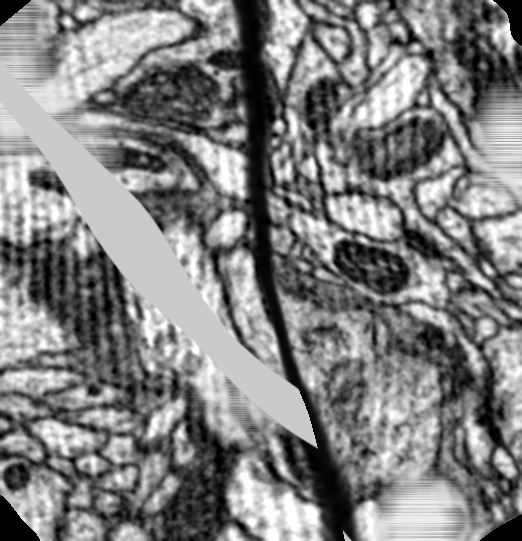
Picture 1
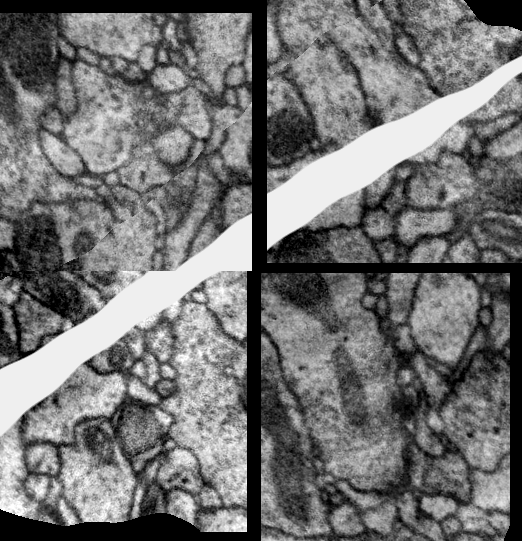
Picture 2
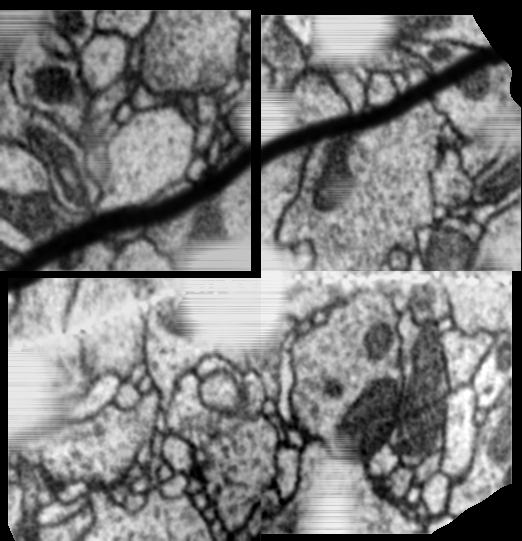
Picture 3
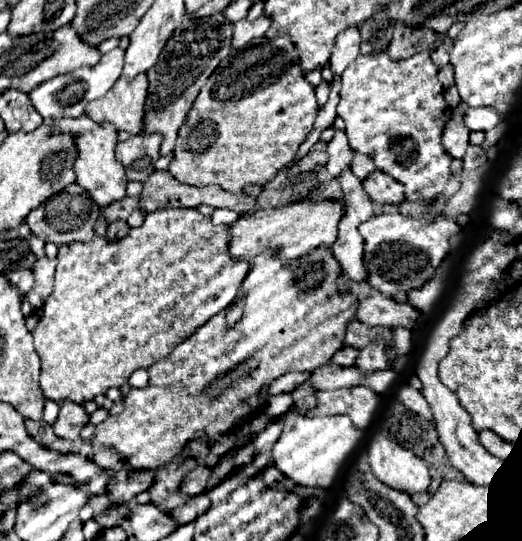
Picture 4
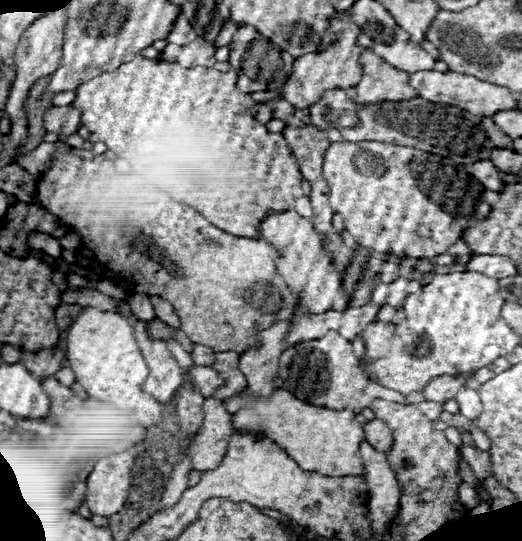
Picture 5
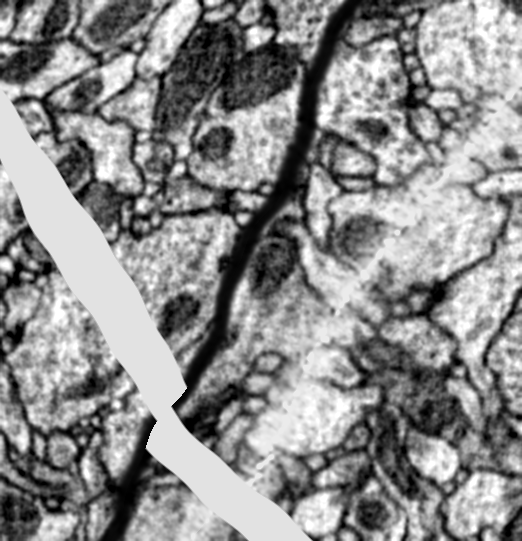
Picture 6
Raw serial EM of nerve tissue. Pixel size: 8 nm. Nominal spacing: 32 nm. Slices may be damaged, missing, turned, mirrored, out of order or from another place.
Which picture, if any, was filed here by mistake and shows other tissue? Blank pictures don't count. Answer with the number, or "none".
1

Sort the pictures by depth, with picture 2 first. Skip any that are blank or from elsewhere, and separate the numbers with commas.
2, 3, 6, 5, 4

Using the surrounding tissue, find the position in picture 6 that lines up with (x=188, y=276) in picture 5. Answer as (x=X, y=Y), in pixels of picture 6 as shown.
(x=235, y=330)

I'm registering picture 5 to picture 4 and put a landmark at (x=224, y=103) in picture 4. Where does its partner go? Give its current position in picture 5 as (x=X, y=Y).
(x=412, y=176)

